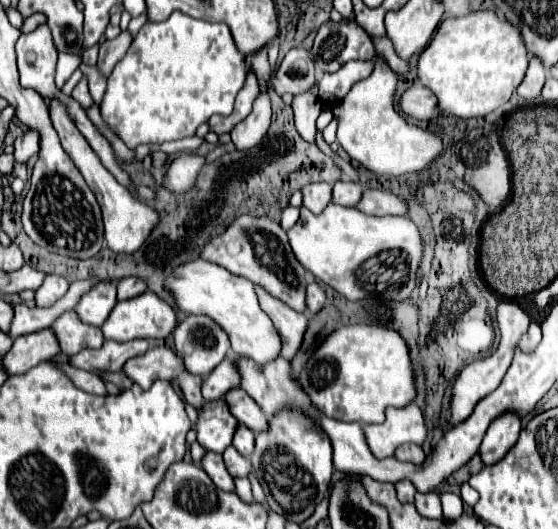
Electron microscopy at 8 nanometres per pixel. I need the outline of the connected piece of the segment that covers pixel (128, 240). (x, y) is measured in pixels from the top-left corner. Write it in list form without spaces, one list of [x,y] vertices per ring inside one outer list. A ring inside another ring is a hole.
[[[51,99],[49,113],[51,113],[51,121],[53,121],[55,131],[59,133],[63,149],[71,155],[73,163],[77,165],[77,169],[81,171],[81,175],[85,177],[85,181],[89,183],[91,191],[95,193],[95,197],[97,197],[97,201],[101,205],[107,247],[113,253],[117,253],[117,255],[131,255],[131,253],[139,251],[141,243],[145,243],[145,239],[149,237],[149,231],[153,231],[153,227],[161,221],[157,211],[151,205],[147,205],[141,199],[137,199],[133,193],[129,193],[129,189],[119,185],[113,179],[113,175],[101,165],[101,161],[97,159],[97,153],[89,147],[89,143],[85,143],[85,137],[77,131],[73,119],[69,119],[69,113],[65,111],[65,103],[61,103],[59,99]]]

